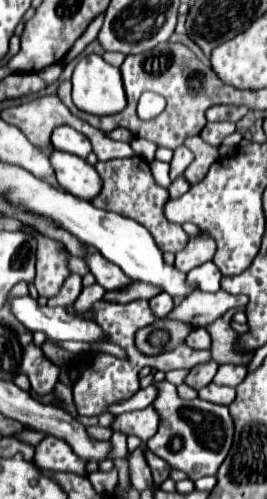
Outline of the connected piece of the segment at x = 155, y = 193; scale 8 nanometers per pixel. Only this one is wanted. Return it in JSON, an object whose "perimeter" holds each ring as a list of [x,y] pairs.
{"perimeter":[[[134,155],[128,159],[112,159],[112,161],[96,163],[94,169],[102,177],[102,191],[98,193],[98,197],[90,199],[90,203],[94,207],[114,211],[118,215],[130,217],[130,219],[138,221],[140,225],[144,225],[150,231],[150,235],[154,237],[158,249],[162,249],[162,253],[168,253],[168,251],[178,253],[186,247],[188,235],[184,233],[184,229],[178,223],[166,221],[166,217],[164,217],[164,205],[168,201],[168,191],[162,189],[160,185],[154,185],[150,167],[142,157]]]}

